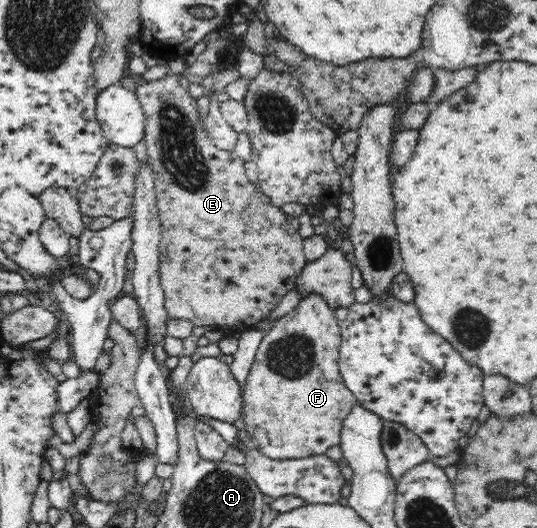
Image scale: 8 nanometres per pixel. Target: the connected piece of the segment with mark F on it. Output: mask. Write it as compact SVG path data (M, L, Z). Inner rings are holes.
M318 292L304 295L291 314L272 323L258 347L246 382L241 386L244 400L242 419L246 423L250 448L272 460L288 460L325 455L328 449L340 446L344 419L356 403L339 371L340 343L341 329L335 310Z

